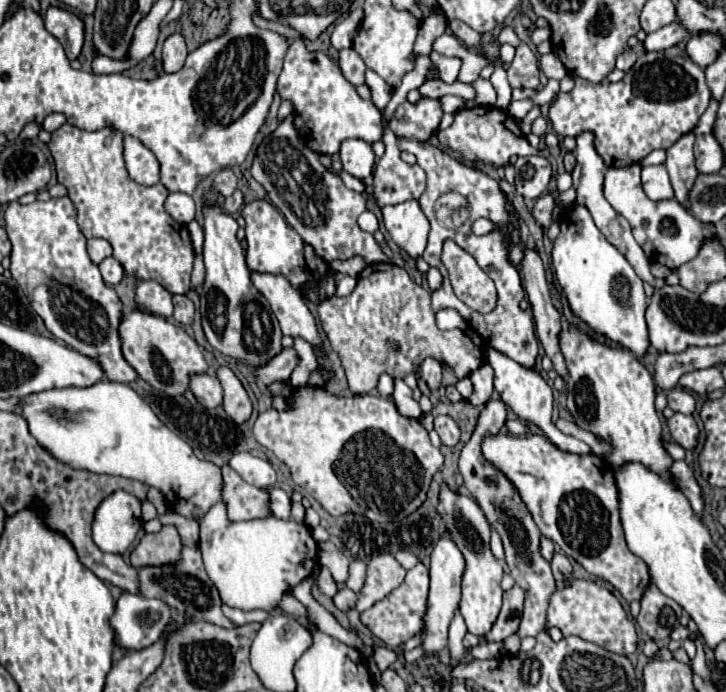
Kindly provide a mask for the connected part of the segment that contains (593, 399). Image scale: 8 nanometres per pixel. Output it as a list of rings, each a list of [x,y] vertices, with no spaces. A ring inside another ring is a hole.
[[[579,329],[563,331],[559,345],[571,373],[567,383],[567,409],[575,423],[591,431],[599,441],[611,445],[605,457],[615,469],[627,463],[641,463],[665,481],[671,479],[671,455],[663,447],[663,429],[655,411],[655,383],[645,365],[625,349],[611,349],[589,339]]]

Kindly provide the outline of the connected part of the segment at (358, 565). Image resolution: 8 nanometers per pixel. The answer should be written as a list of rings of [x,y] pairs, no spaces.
[[[353,561],[349,567],[349,579],[347,579],[347,587],[353,589],[355,593],[359,593],[359,589],[363,587],[367,577],[367,565],[363,561]]]

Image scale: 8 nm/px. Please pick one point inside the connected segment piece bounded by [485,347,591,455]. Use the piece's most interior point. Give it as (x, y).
(524, 391)

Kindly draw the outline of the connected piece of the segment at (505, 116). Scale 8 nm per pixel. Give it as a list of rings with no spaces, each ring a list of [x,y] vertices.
[[[477,105],[477,107],[471,107],[471,109],[461,109],[461,111],[457,111],[453,125],[439,131],[437,137],[439,137],[441,145],[449,147],[451,151],[461,153],[461,157],[465,161],[471,161],[471,163],[483,161],[491,167],[507,165],[513,155],[521,155],[521,157],[533,155],[533,147],[527,143],[527,139],[521,133],[517,121],[507,111],[497,109],[497,107]]]

